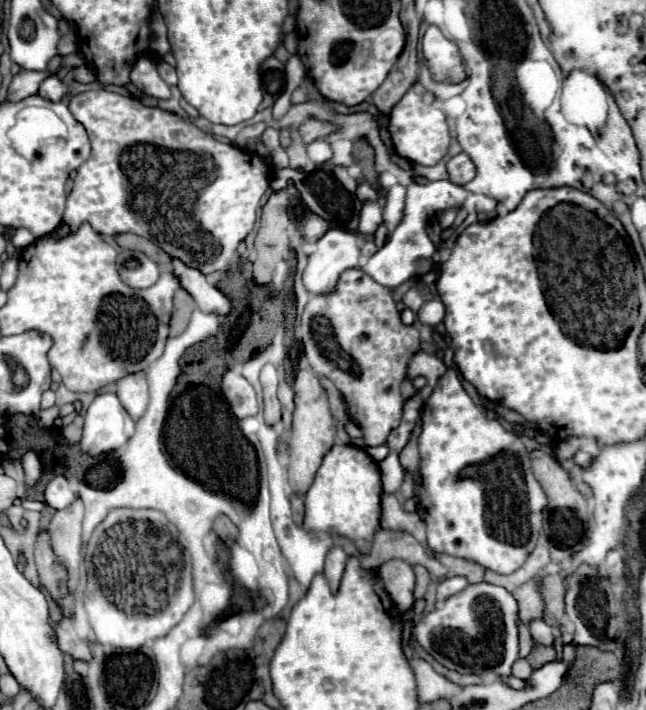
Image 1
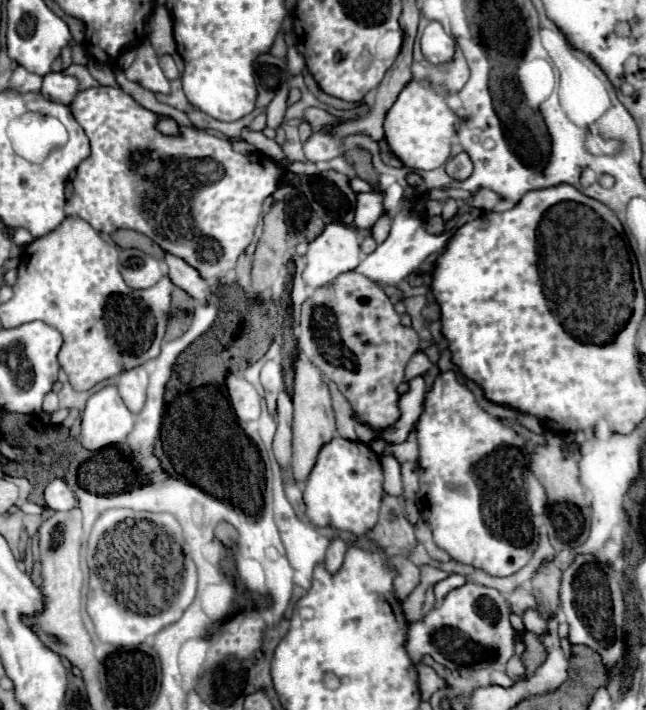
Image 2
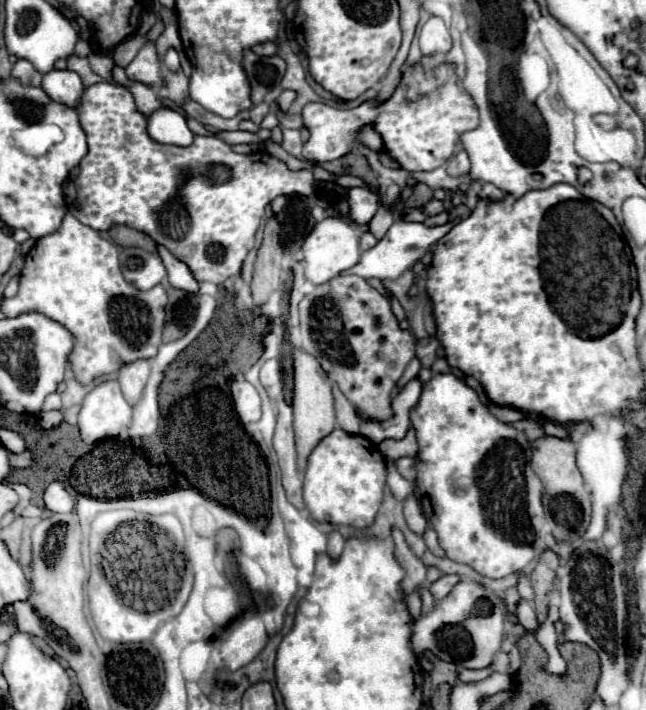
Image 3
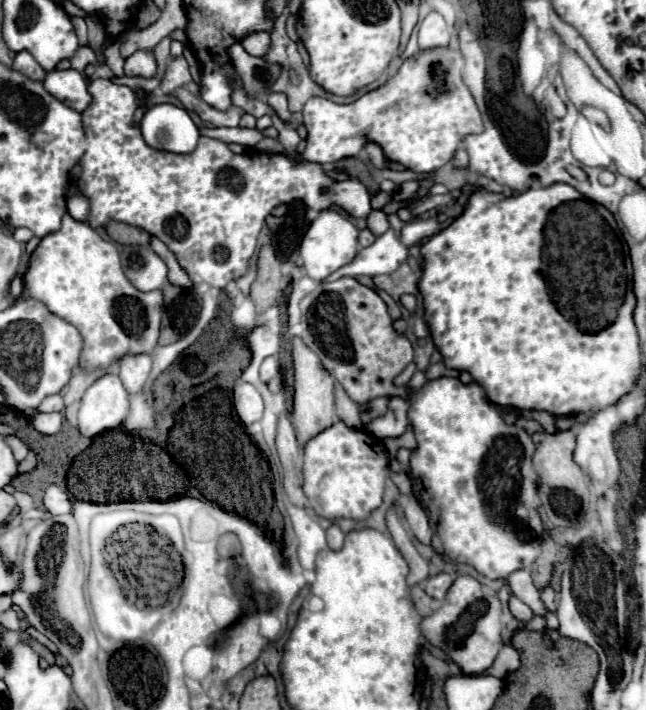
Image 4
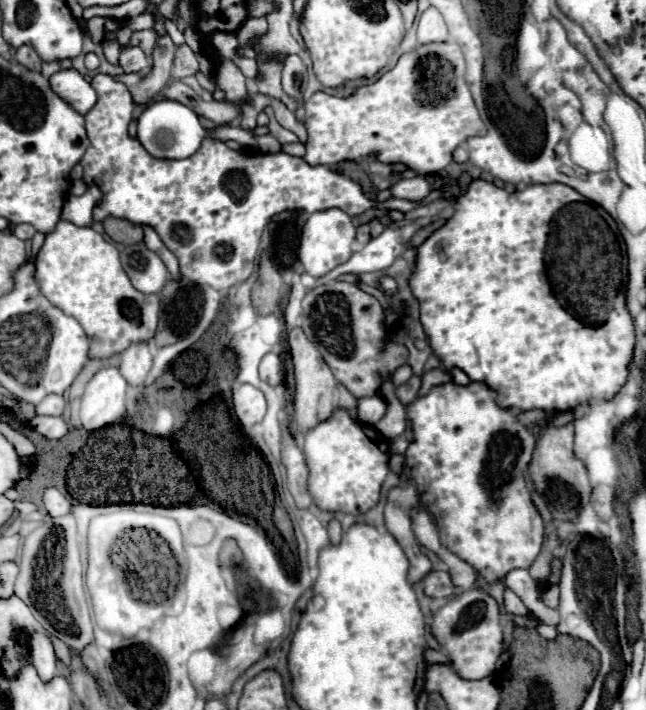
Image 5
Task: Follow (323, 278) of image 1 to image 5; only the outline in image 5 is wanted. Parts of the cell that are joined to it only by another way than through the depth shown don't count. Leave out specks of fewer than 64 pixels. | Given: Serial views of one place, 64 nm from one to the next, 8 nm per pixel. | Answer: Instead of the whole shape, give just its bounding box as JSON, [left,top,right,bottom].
[300,210,356,276]

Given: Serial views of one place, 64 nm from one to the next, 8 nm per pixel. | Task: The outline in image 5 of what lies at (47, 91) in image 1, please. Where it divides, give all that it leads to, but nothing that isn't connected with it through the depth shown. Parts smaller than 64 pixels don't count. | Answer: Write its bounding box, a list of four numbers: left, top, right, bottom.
[50,68,98,114]

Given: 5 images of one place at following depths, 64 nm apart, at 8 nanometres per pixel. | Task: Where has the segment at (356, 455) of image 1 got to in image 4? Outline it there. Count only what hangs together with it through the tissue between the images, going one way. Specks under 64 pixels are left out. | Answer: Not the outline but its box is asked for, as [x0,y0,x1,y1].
[304,420,390,520]

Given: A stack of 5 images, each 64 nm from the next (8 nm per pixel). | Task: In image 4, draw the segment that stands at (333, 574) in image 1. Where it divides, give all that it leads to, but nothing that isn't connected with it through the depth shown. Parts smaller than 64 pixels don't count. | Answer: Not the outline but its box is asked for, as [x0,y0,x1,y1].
[326,524,344,550]

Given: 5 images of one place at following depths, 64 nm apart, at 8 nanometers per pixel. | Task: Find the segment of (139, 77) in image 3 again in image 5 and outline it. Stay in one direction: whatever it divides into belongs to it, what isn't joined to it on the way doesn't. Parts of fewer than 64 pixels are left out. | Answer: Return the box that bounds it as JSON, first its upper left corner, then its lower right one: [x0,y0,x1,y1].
[120,46,150,72]

